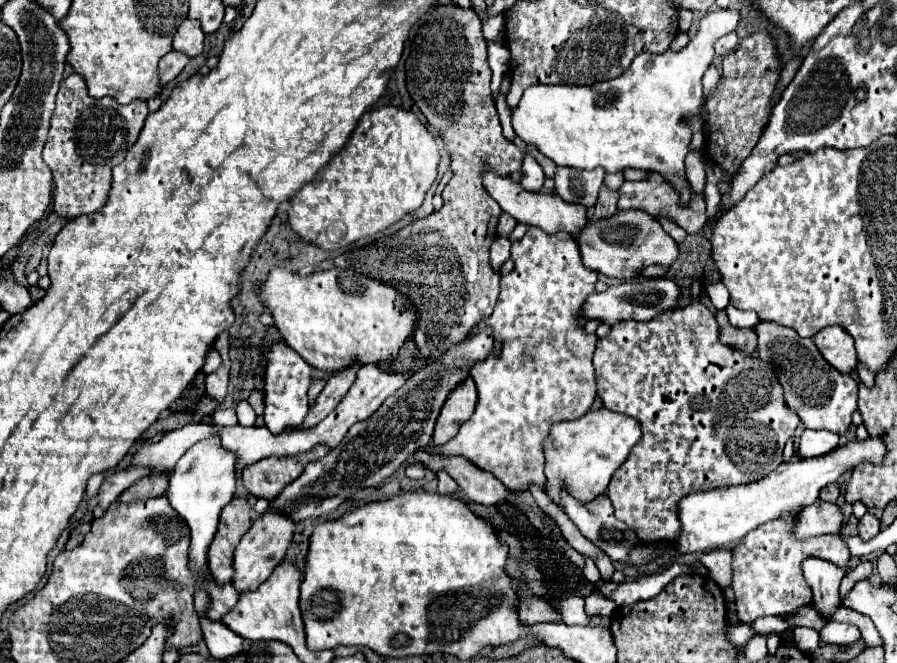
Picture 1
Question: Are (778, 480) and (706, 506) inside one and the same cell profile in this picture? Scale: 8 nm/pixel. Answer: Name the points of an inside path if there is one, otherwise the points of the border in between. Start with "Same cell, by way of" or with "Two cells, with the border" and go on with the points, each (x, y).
Same cell, by way of (742, 506)

